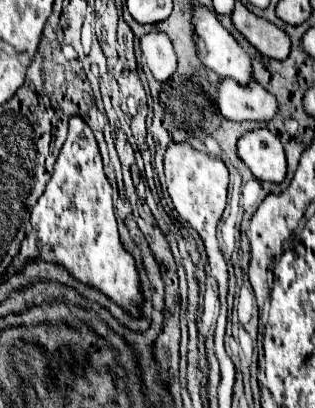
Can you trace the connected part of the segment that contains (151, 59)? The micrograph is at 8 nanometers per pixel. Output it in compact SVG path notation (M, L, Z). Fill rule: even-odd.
M154 31L140 39L140 49L146 65L156 81L166 83L176 71L176 53L166 33Z

